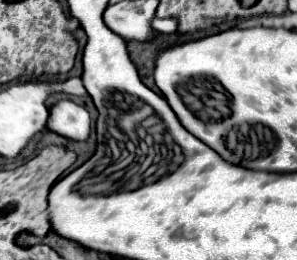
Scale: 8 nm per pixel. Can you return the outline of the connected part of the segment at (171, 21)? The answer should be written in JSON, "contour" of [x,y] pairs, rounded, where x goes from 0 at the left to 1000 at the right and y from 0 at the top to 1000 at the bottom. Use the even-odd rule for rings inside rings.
{"contour":[[[566,65],[566,73],[519,73],[519,112],[552,127],[552,135],[579,135],[599,104],[599,81],[593,65]]]}

